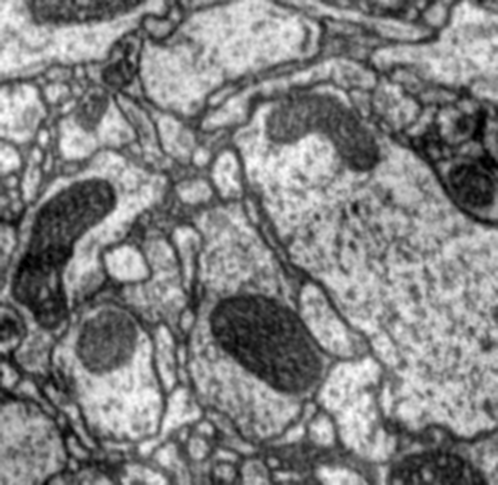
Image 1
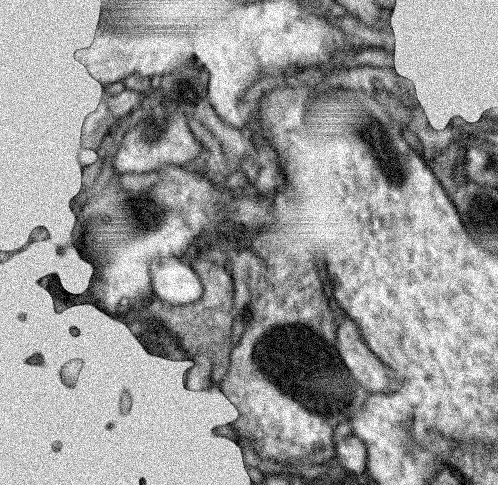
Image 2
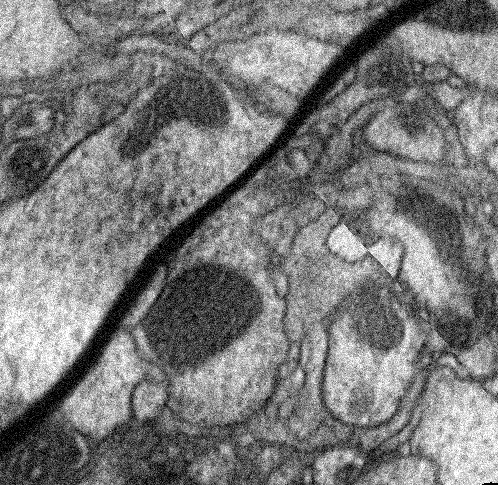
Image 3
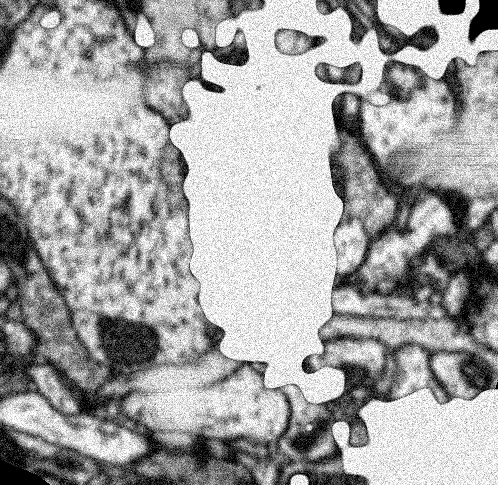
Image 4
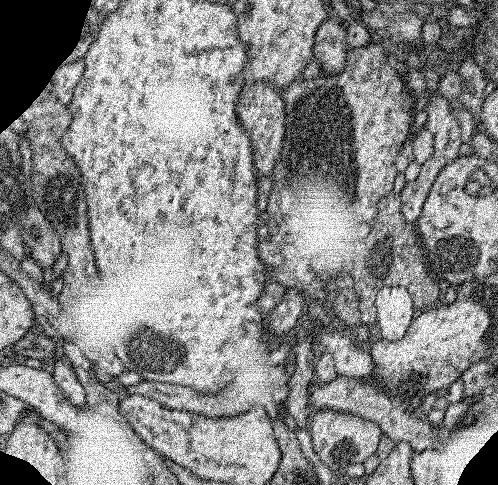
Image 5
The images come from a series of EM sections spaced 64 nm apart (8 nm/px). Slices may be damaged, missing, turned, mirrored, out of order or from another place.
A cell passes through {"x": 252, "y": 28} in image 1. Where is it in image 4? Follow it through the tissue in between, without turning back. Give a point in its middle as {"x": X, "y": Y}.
{"x": 248, "y": 406}

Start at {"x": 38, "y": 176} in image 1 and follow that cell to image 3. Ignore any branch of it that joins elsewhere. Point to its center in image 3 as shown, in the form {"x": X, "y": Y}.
{"x": 453, "y": 157}

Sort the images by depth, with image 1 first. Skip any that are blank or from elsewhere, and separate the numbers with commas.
1, 2, 3, 5, 4

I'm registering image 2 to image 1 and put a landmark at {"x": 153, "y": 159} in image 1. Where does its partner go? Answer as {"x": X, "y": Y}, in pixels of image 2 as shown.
{"x": 217, "y": 176}

